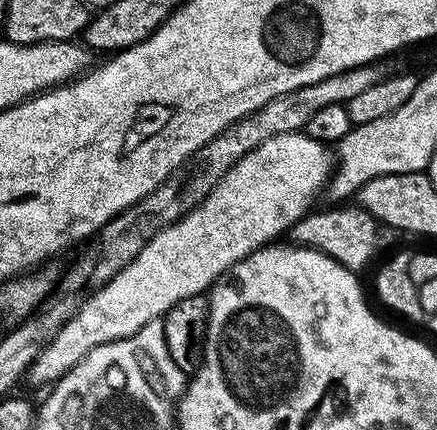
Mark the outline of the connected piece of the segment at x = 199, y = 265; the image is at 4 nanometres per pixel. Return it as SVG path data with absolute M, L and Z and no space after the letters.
M283 133L274 135L274 139L266 139L254 151L242 155L226 175L212 188L210 195L204 197L200 205L195 205L184 217L179 217L173 225L167 225L158 231L138 251L138 255L114 279L105 285L93 288L91 292L77 304L70 319L53 337L50 338L44 350L36 356L36 361L26 372L26 381L32 385L51 386L67 375L82 358L94 347L105 345L111 341L121 341L146 327L146 323L158 321L165 313L174 307L174 303L182 303L182 299L190 299L207 294L212 286L234 268L246 255L264 245L273 244L277 239L289 232L298 219L313 208L312 200L328 184L328 178L334 168L334 153L329 146L321 141L310 139L308 134Z

